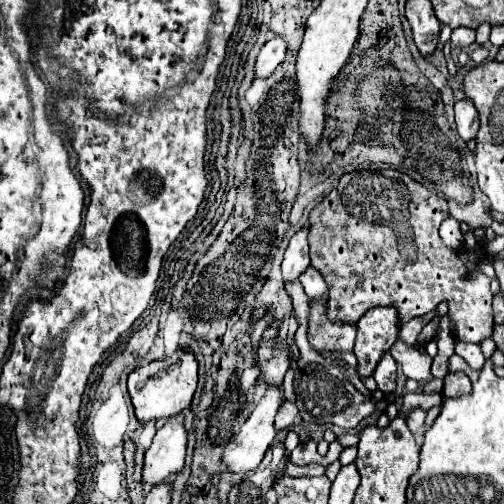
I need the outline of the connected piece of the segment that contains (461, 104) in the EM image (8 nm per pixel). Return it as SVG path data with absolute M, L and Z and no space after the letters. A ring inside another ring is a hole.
M464 97L462 101L458 101L454 105L454 111L456 111L456 129L458 129L458 135L464 139L464 141L470 141L476 137L478 133L478 111L474 107L474 103Z

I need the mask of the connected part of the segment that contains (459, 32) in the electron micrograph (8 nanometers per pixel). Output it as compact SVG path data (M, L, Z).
M458 27L452 31L452 43L458 47L468 47L472 45L476 39L476 31L468 29L468 27Z

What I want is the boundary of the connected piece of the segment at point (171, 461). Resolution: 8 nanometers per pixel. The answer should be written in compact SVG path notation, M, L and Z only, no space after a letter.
M168 419L154 435L150 449L146 451L142 485L150 489L160 481L172 481L184 467L186 455L186 429L180 419Z

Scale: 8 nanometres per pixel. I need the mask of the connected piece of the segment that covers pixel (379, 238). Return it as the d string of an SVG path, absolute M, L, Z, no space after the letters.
M354 171L342 175L340 183L310 211L310 259L312 267L322 273L330 289L330 319L356 323L368 311L366 301L376 297L380 299L376 307L394 305L398 309L400 323L406 323L412 317L420 317L436 309L444 299L450 305L448 315L456 325L458 339L480 343L492 337L494 315L490 279L478 271L478 261L484 259L484 251L480 249L476 255L446 247L438 235L446 217L448 203L400 171Z

